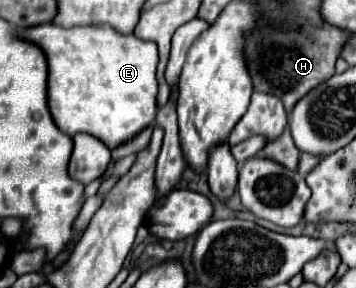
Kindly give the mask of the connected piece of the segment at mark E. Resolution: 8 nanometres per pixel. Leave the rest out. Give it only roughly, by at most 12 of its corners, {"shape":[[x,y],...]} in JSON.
{"shape":[[108,25],[18,33],[60,131],[110,149],[156,119],[158,47]]}

